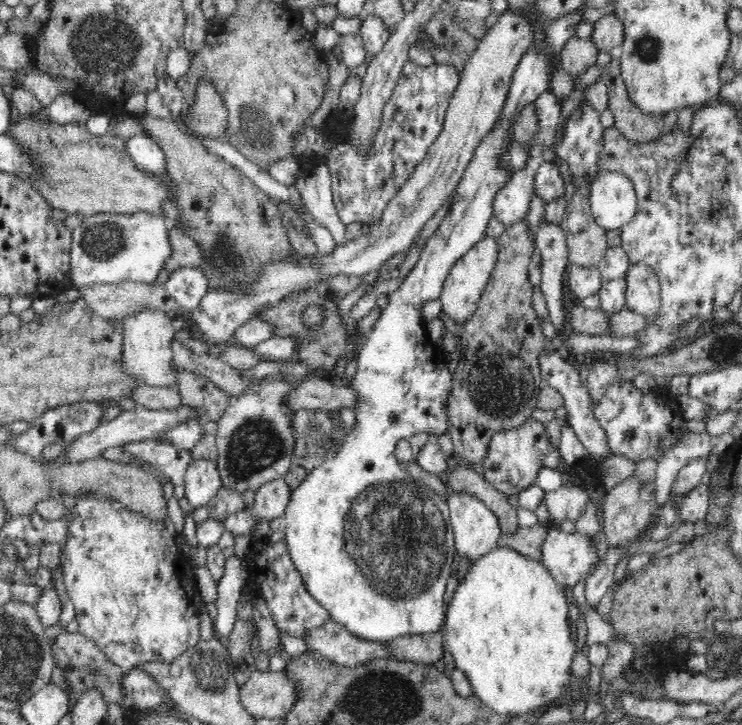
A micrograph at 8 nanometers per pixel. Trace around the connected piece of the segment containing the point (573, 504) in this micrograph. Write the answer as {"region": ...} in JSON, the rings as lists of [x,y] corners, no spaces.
{"region":[[[563,484],[558,490],[545,492],[545,505],[548,510],[548,525],[559,527],[562,522],[576,522],[586,510],[588,493],[579,487]]]}

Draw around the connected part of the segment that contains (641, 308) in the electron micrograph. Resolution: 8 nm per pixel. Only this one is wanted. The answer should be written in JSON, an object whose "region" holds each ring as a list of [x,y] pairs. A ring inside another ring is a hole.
{"region":[[[644,262],[631,263],[625,276],[625,306],[646,317],[646,325],[661,305],[661,290],[654,269]]]}

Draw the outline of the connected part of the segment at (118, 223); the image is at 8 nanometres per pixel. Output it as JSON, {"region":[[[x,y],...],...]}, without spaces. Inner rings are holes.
{"region":[[[137,211],[136,214],[102,212],[83,216],[80,226],[74,228],[69,252],[72,287],[93,283],[134,281],[155,283],[164,262],[172,254],[168,236],[168,222],[162,214]]]}

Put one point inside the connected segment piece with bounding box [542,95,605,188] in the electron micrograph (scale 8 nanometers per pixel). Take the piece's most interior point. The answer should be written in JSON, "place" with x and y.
{"place":[579,138]}

